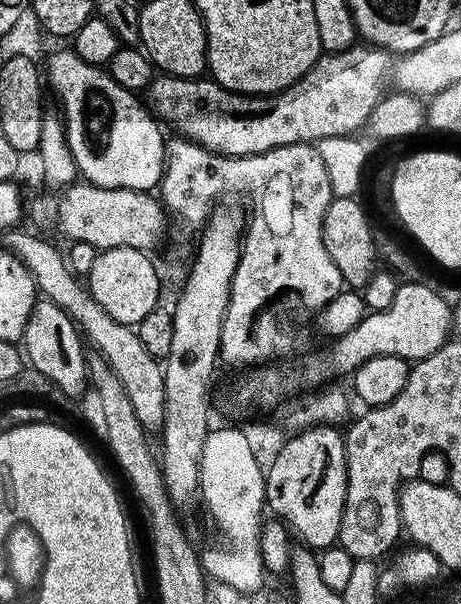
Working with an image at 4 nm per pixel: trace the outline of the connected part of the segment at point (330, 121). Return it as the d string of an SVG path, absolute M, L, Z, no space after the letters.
M357 42L352 48L342 52L330 52L318 56L316 62L294 84L288 84L276 94L233 92L212 78L157 74L149 81L147 95L152 111L166 125L169 123L171 127L178 128L181 131L178 133L184 139L194 140L196 144L218 156L254 156L288 144L316 142L327 136L357 134L360 128L362 131L368 125L371 110L375 110L375 106L381 101L390 76L390 53L383 48Z

